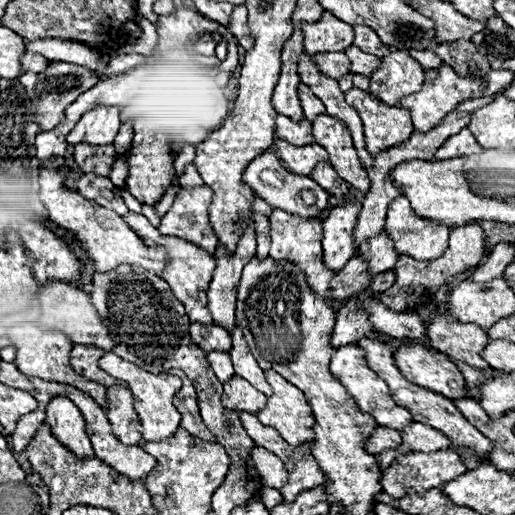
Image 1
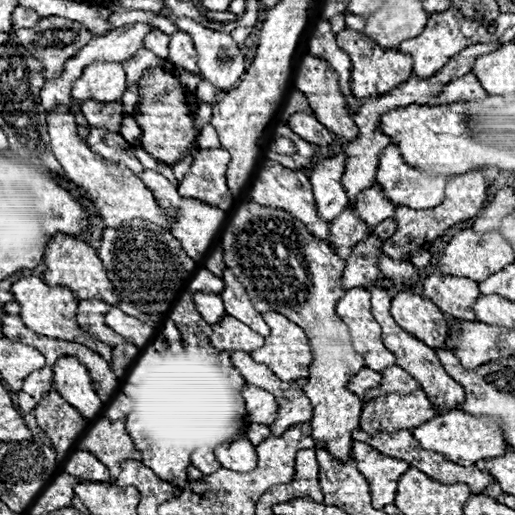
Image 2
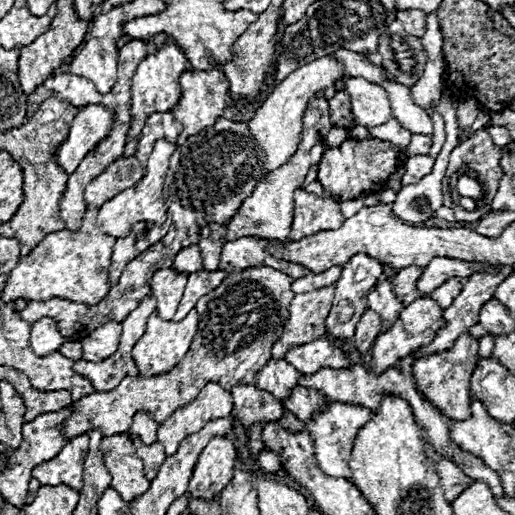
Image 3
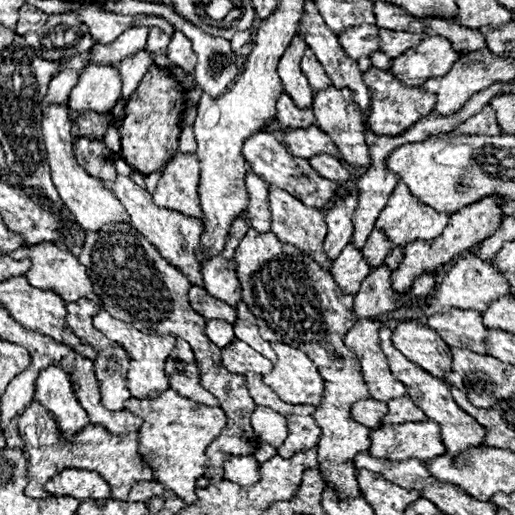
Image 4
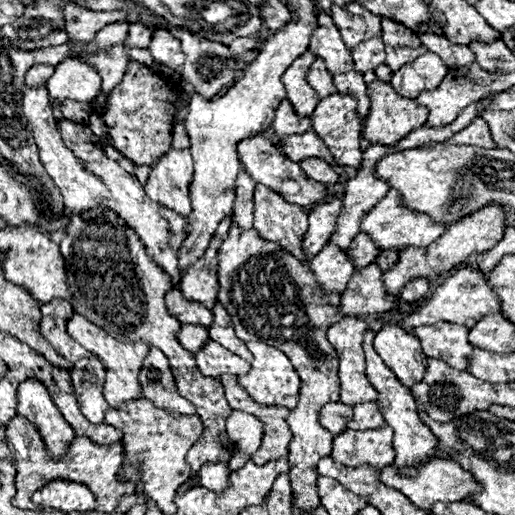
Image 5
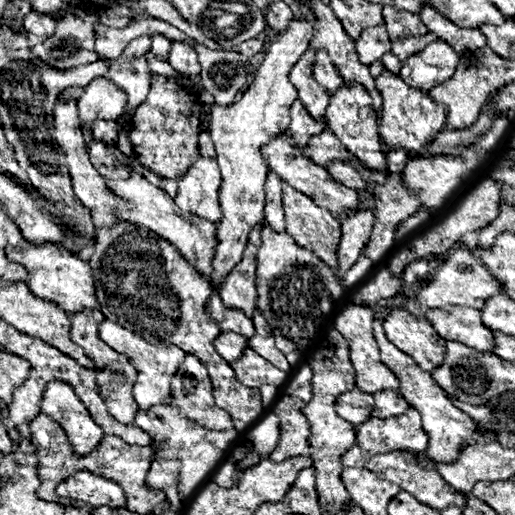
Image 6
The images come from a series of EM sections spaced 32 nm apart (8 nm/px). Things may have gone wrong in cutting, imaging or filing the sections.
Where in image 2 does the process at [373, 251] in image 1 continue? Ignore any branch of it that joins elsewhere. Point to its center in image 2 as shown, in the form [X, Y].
[375, 206]

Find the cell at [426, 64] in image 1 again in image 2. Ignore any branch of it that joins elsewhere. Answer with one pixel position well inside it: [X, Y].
[434, 1]

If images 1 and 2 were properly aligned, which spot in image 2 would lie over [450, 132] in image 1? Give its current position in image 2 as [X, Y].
[454, 76]

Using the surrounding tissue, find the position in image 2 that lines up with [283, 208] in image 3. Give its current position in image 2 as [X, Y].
[197, 210]

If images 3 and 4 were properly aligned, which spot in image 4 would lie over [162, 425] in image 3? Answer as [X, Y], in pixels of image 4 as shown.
[373, 393]

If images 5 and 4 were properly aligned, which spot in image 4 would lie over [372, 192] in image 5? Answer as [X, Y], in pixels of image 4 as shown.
[382, 190]

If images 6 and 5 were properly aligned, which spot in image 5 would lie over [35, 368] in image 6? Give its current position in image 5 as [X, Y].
[8, 368]

